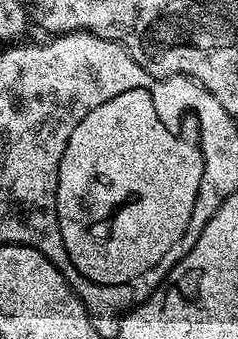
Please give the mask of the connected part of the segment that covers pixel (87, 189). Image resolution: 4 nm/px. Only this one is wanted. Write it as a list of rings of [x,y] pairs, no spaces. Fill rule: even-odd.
[[[128,90],[127,92],[119,92],[119,96],[111,96],[111,100],[107,100],[107,104],[99,104],[99,108],[91,108],[91,112],[87,112],[87,116],[83,116],[83,120],[79,120],[75,132],[71,132],[71,140],[67,140],[67,148],[64,149],[60,161],[59,180],[57,181],[57,219],[59,220],[59,232],[63,236],[63,244],[71,256],[71,264],[75,264],[75,268],[82,276],[87,280],[95,280],[104,286],[123,286],[132,283],[143,272],[147,272],[155,264],[159,264],[163,260],[163,256],[167,256],[167,252],[171,252],[171,244],[178,242],[187,232],[187,224],[191,220],[195,200],[199,196],[199,184],[203,180],[201,151],[194,143],[192,146],[185,138],[176,140],[159,118],[153,100],[155,101],[155,98],[150,91]],[[113,206],[121,207],[113,214],[109,235],[102,242],[96,243],[91,239],[89,232],[89,220],[93,216],[93,210],[97,214],[109,214],[112,212]]]

